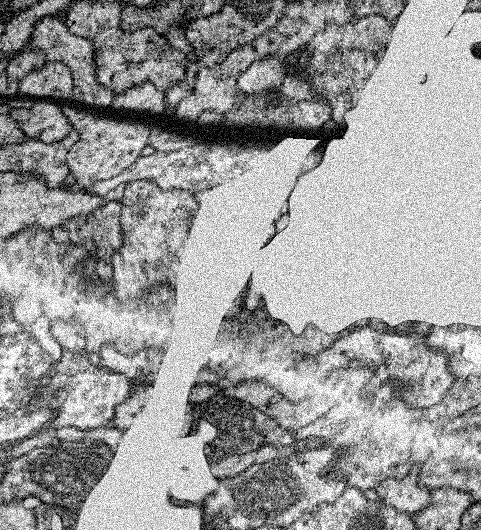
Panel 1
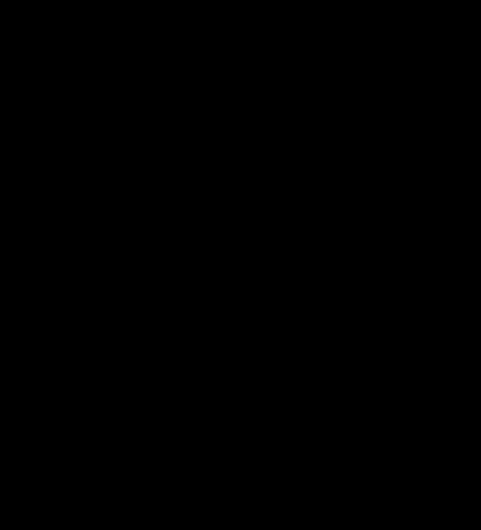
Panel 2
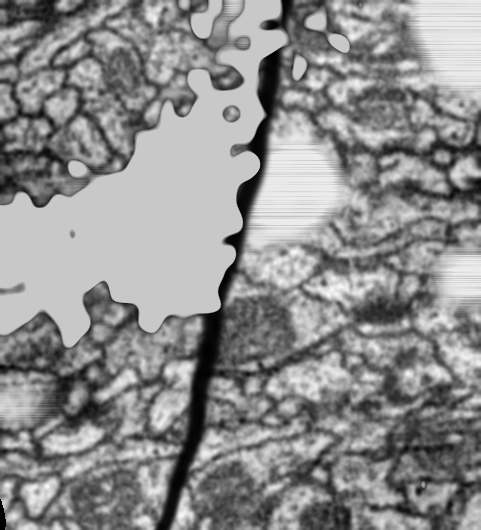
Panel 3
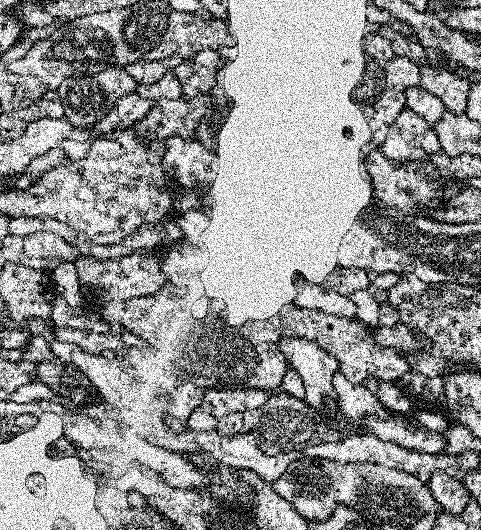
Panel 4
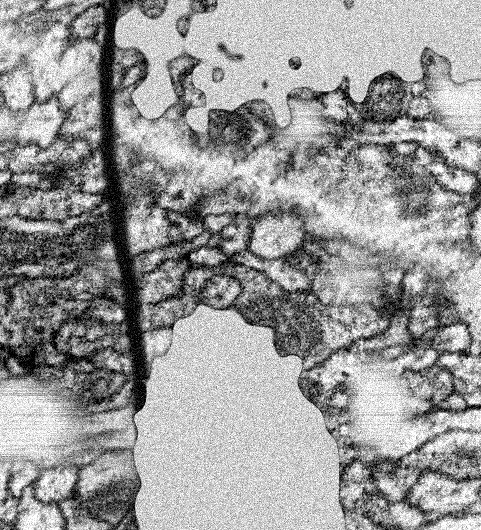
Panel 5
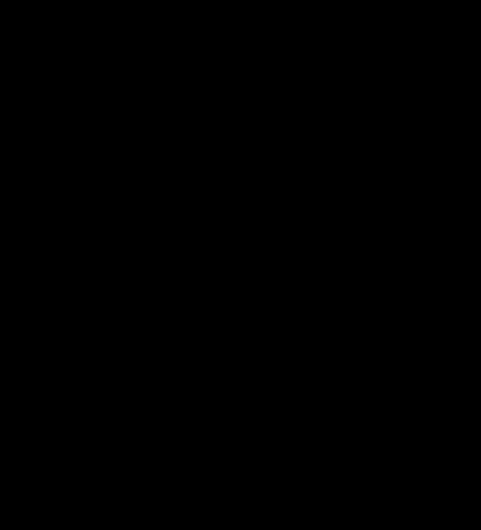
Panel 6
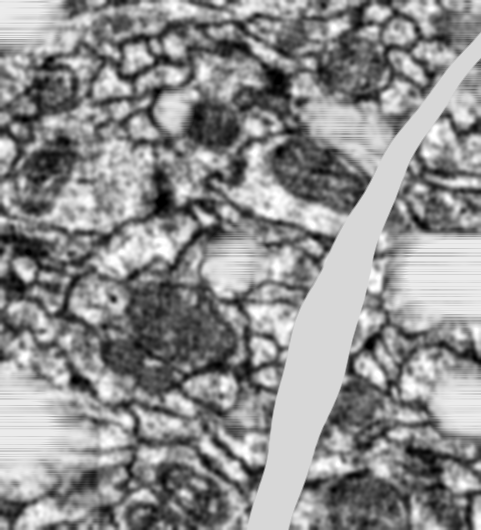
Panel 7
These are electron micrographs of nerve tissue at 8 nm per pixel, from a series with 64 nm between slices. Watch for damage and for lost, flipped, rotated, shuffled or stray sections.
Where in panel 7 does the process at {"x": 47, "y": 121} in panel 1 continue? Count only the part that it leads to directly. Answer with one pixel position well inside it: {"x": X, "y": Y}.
{"x": 396, "y": 101}

